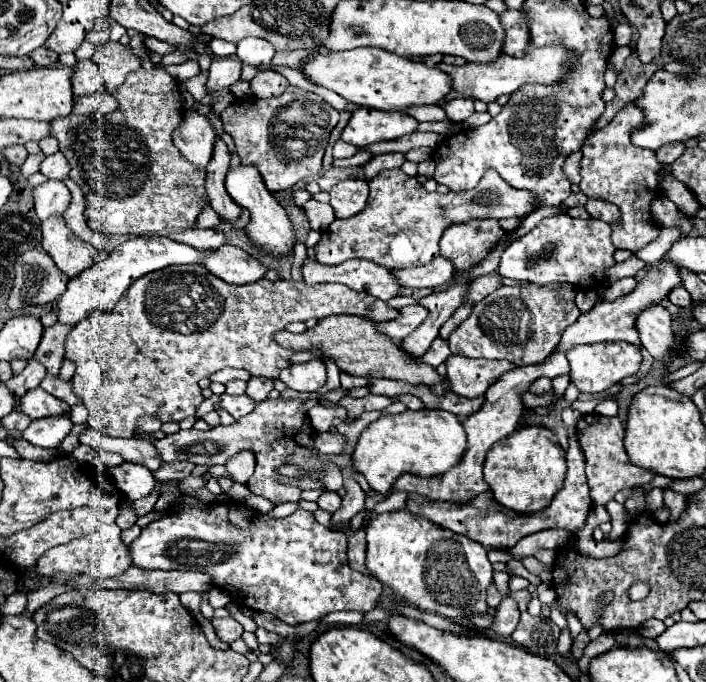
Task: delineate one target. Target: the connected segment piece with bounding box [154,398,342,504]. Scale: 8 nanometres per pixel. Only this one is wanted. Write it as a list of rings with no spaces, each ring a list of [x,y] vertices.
[[[262,400],[252,414],[236,420],[230,426],[216,426],[206,432],[202,430],[180,430],[176,434],[170,434],[162,440],[158,440],[154,446],[160,452],[160,458],[164,462],[174,460],[192,460],[194,464],[226,464],[232,456],[236,456],[242,450],[248,450],[256,458],[256,470],[252,478],[248,480],[248,488],[252,494],[258,494],[262,498],[268,498],[272,504],[284,504],[284,502],[298,502],[302,496],[302,488],[280,482],[280,472],[276,470],[282,464],[294,464],[306,474],[302,478],[318,480],[324,484],[326,490],[338,490],[342,488],[342,472],[340,468],[330,460],[320,460],[314,448],[316,430],[312,428],[308,420],[308,410],[304,406],[304,400]]]

